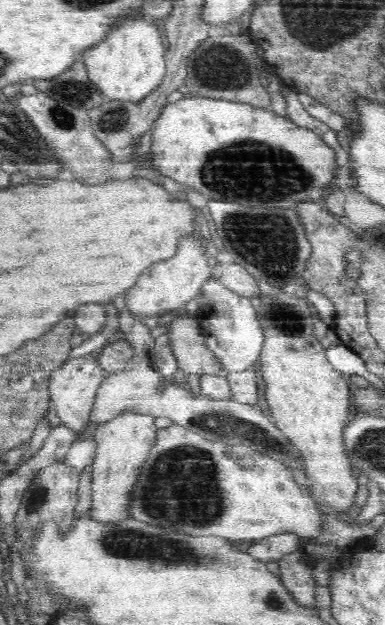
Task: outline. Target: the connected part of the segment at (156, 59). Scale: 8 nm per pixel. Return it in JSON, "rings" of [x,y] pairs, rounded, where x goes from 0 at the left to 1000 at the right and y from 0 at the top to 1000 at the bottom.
{"rings":[[[332,29],[281,53],[257,72],[234,74],[208,86],[234,130],[260,150],[312,163],[364,163],[416,138],[434,106],[421,72],[421,51],[395,29]]]}

